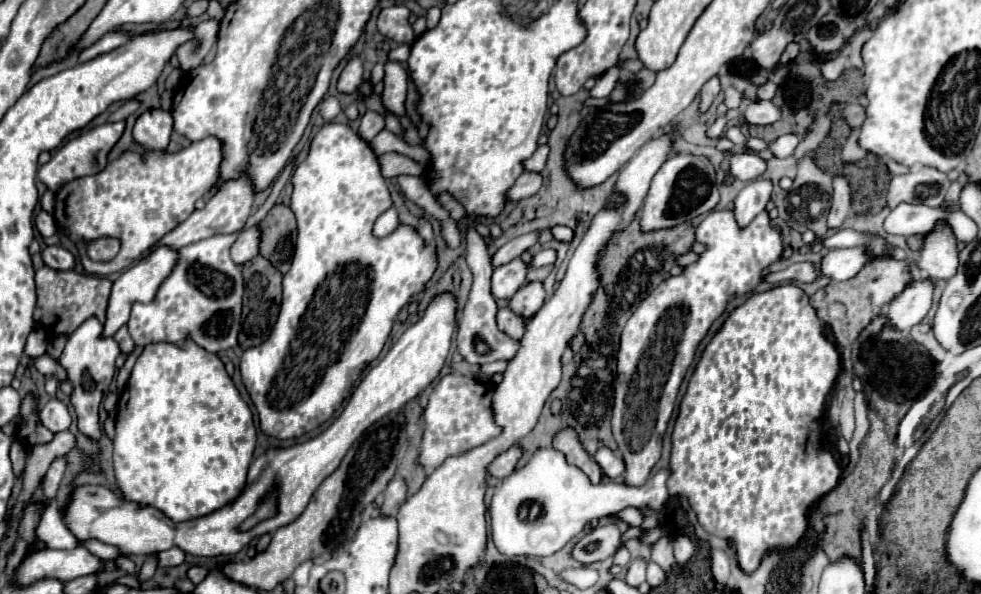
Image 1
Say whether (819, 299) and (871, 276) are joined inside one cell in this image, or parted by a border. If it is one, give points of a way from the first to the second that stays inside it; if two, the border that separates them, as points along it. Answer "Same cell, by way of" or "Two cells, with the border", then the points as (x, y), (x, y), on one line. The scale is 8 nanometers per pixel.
Same cell, by way of (819, 302)

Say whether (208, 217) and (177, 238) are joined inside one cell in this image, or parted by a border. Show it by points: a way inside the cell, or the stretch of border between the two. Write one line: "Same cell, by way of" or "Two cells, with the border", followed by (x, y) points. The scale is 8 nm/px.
Same cell, by way of (181, 240)

